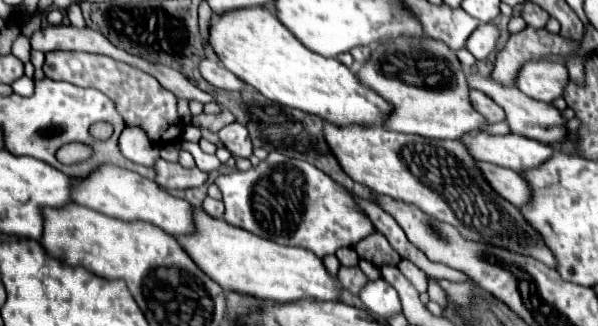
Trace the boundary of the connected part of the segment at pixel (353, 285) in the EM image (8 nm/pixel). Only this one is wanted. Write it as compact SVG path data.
M341 267L339 269L339 283L351 295L359 295L361 289L367 285L367 277L359 267Z

